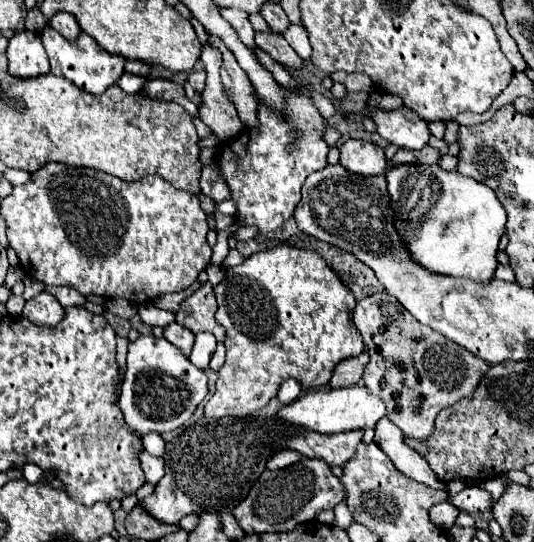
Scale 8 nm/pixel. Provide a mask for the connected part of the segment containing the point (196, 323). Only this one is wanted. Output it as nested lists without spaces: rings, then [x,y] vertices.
[[[210,284],[200,286],[192,296],[188,296],[180,310],[176,312],[176,322],[188,328],[190,332],[210,332],[218,342],[224,340],[224,328],[218,326],[216,318],[216,296]]]

